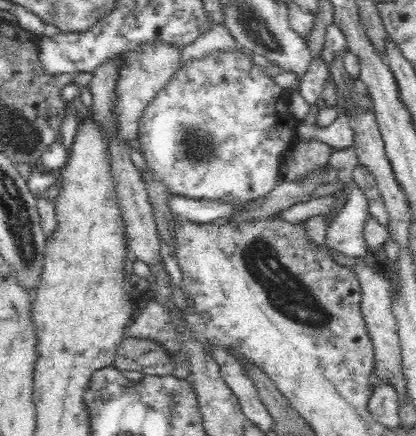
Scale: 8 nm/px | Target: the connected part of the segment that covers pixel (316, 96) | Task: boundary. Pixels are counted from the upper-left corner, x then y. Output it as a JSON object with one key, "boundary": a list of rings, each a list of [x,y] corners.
{"boundary":[[[322,58],[311,60],[297,86],[304,100],[310,105],[316,104],[320,98],[326,98],[330,90],[334,90],[338,94],[338,88],[333,87],[329,66],[326,66],[326,62]]]}

